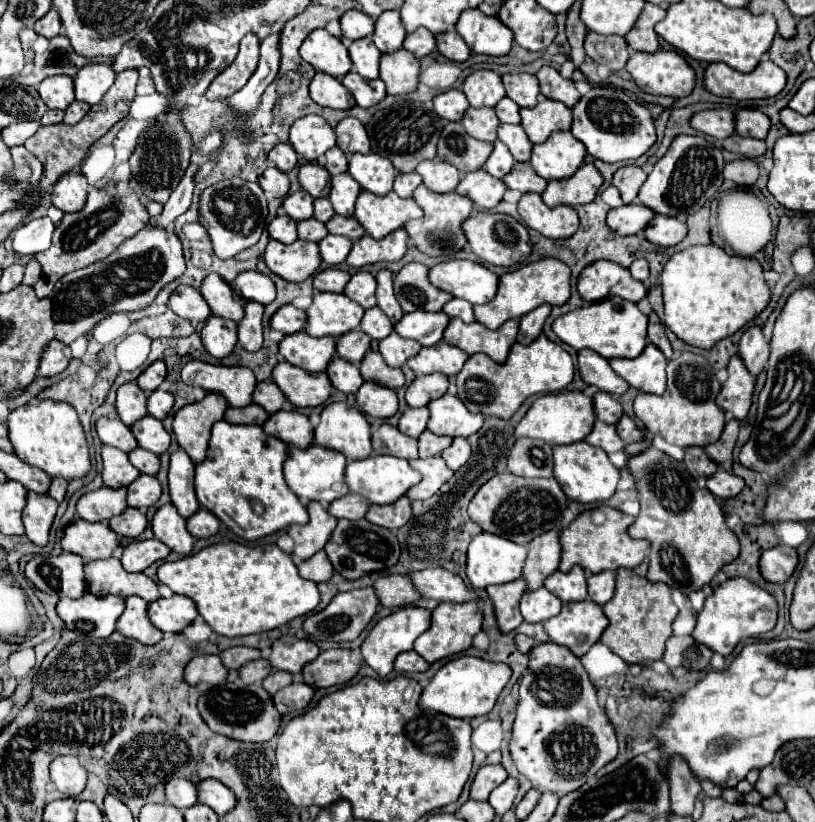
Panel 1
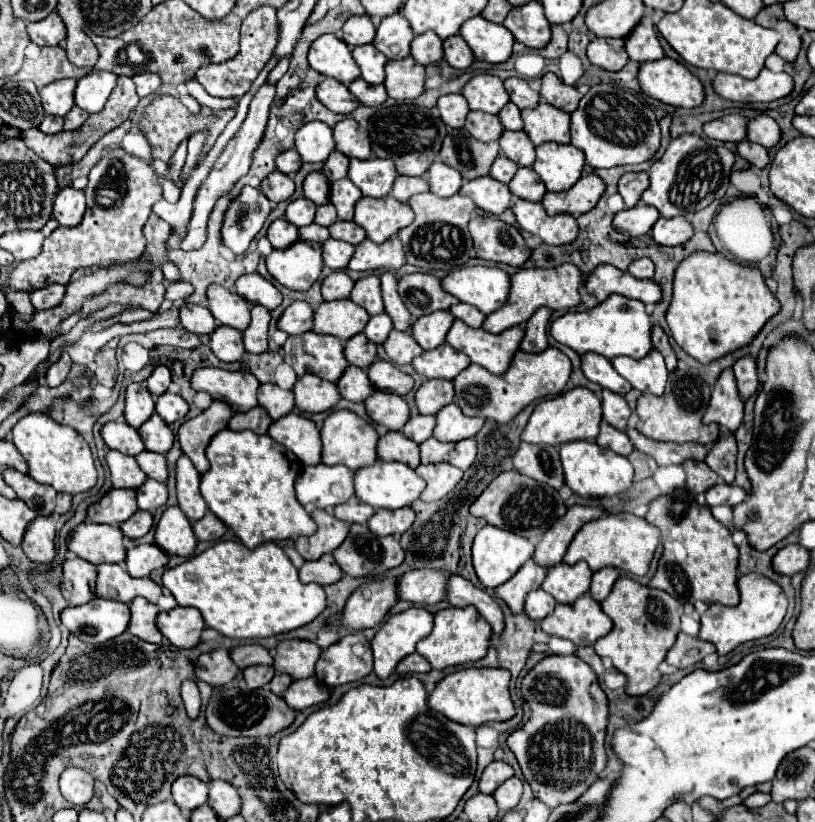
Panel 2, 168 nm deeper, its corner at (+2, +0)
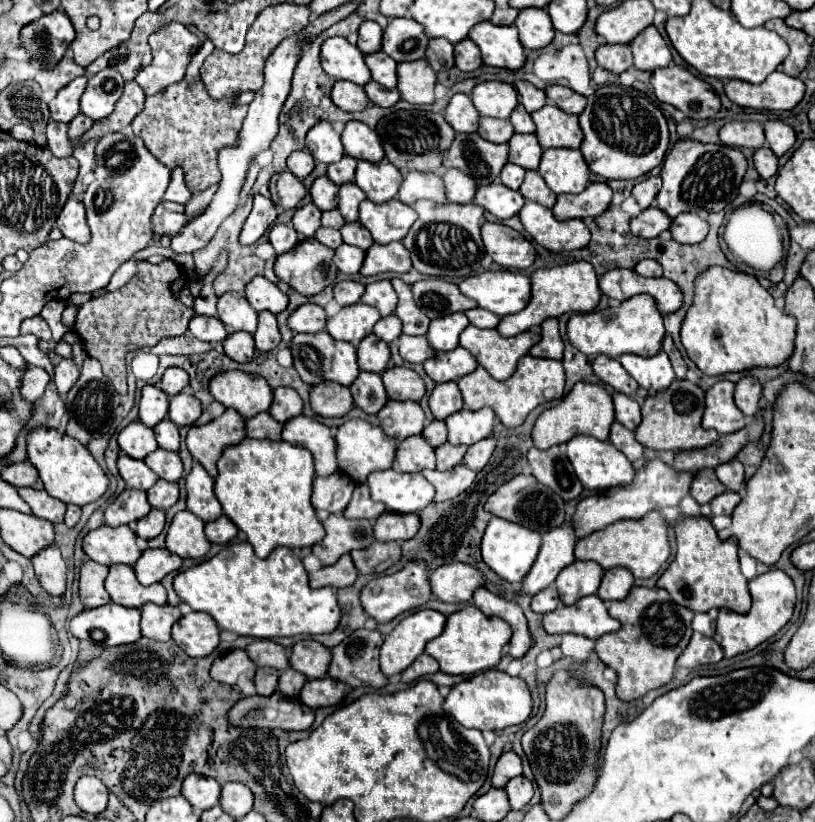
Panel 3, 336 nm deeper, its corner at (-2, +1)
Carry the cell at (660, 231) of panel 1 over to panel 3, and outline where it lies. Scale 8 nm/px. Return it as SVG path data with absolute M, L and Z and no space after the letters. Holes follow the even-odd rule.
M685 212L673 218L671 222L671 234L681 244L697 244L703 242L709 234L709 222L703 220L699 214Z

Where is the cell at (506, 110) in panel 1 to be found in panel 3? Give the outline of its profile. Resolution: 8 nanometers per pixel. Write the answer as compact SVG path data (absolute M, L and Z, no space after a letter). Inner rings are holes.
M519 104L513 114L511 114L511 122L515 126L515 132L535 132L535 124L529 116L529 112Z

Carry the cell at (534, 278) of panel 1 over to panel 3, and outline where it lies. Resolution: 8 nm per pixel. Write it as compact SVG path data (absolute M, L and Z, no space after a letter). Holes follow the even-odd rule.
M571 262L565 266L555 266L555 268L543 268L531 274L533 290L531 290L531 300L525 310L501 318L497 330L501 336L511 338L517 336L525 330L539 328L547 318L559 318L561 314L567 312L591 312L597 308L601 300L601 290L597 284L597 274L587 262Z

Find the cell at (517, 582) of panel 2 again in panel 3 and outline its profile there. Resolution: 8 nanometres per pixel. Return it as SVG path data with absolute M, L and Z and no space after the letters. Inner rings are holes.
M565 520L559 528L553 528L551 532L543 534L543 544L539 550L539 556L531 568L531 572L523 580L523 592L525 594L537 594L543 588L551 586L557 578L557 574L569 566L575 556L575 530L571 520Z

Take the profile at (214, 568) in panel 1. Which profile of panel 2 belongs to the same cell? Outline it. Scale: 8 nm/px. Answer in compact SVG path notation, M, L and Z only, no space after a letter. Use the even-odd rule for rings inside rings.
M221 541L203 551L197 557L183 561L181 565L163 573L163 585L173 593L179 605L197 607L205 619L205 625L233 639L255 639L269 637L297 629L311 623L325 609L325 591L321 585L303 585L297 579L297 569L275 543L263 543L255 549L247 549L243 543Z

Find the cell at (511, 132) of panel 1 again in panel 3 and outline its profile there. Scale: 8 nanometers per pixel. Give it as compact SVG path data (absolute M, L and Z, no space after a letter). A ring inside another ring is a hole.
M513 134L509 140L509 162L525 170L537 170L541 162L541 146L535 134Z

